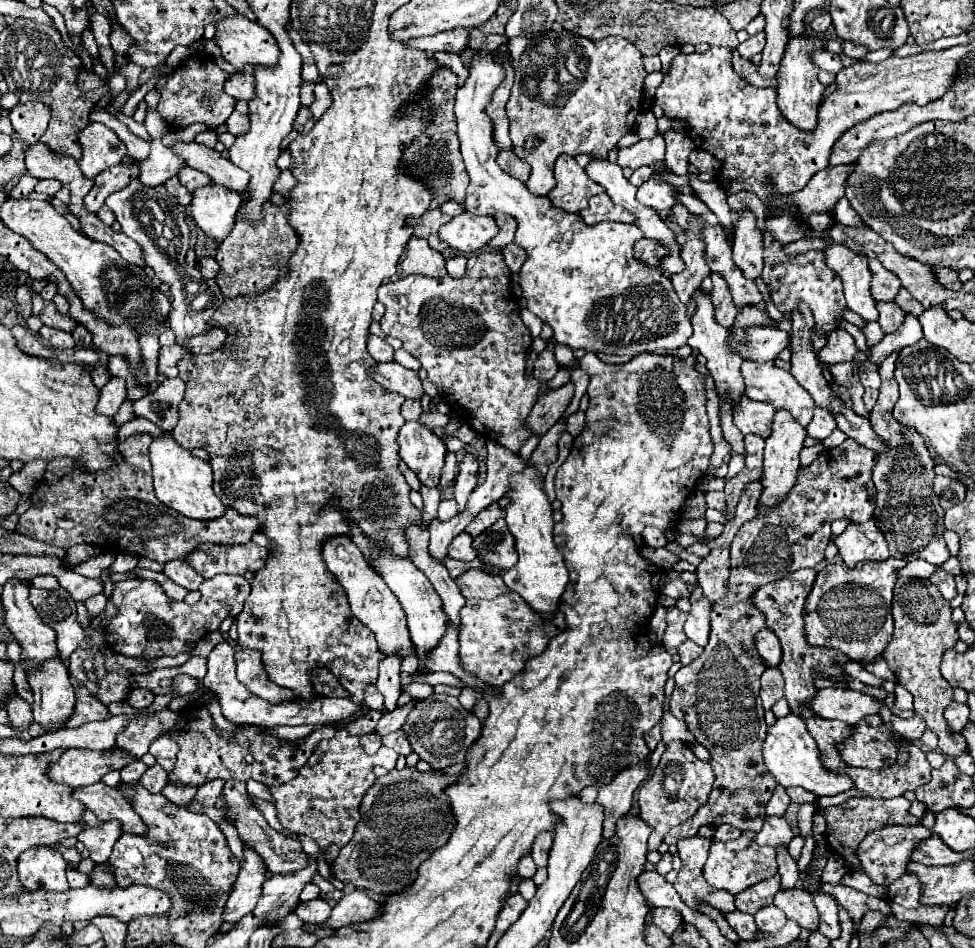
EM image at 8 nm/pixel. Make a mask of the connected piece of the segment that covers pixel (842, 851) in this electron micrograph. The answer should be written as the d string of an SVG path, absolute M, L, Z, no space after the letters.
M894 797L894 799L848 799L842 805L836 807L826 807L820 809L818 813L826 819L826 845L832 853L840 855L846 863L846 867L850 871L862 871L862 865L856 857L856 849L860 845L860 841L872 833L874 829L882 829L884 825L902 825L902 823L918 823L918 819L914 815L910 815L910 801L904 797Z

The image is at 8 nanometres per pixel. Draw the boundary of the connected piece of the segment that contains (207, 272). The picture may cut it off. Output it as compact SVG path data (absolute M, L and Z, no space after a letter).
M204 257L196 263L196 269L206 277L206 279L216 279L216 273L218 273L218 263L216 259L212 257Z

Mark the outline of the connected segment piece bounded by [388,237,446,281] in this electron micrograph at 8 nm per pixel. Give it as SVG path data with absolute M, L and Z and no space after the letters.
M412 237L404 249L398 273L388 281L398 281L412 273L422 275L422 277L444 277L446 275L444 265L446 265L446 261L438 251L430 249L424 239Z

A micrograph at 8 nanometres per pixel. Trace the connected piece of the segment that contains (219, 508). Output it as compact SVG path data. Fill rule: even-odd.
M162 433L160 437L152 439L150 461L152 461L156 497L164 505L168 505L174 511L182 513L184 517L192 517L192 519L216 519L224 513L224 505L212 489L210 463L200 457L194 457L190 449L184 449L182 445L178 445L178 441L174 441L172 433Z

